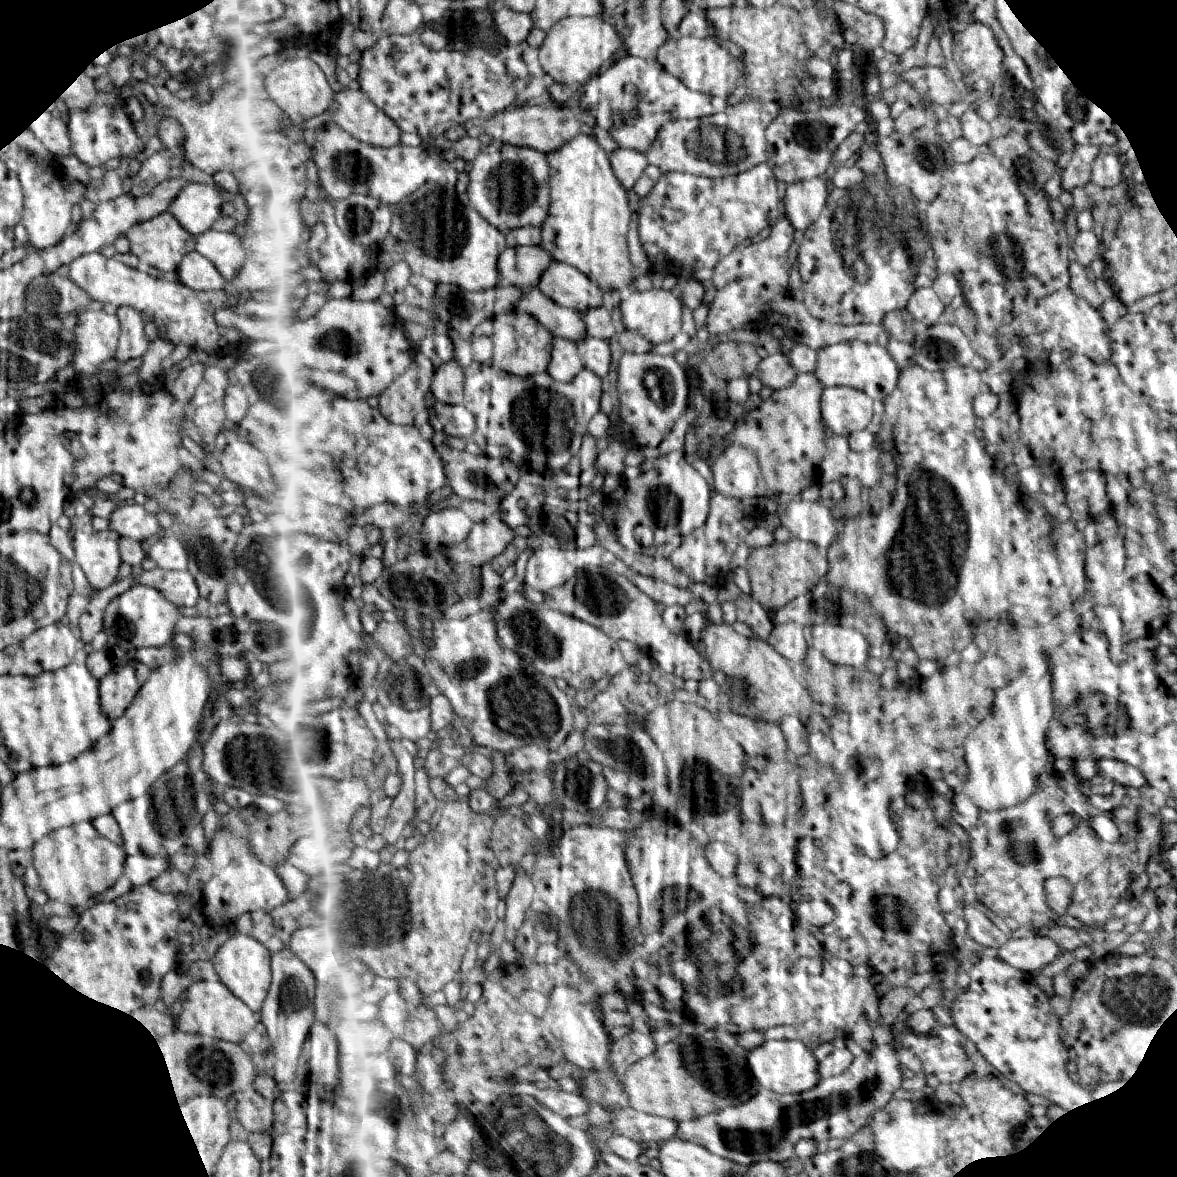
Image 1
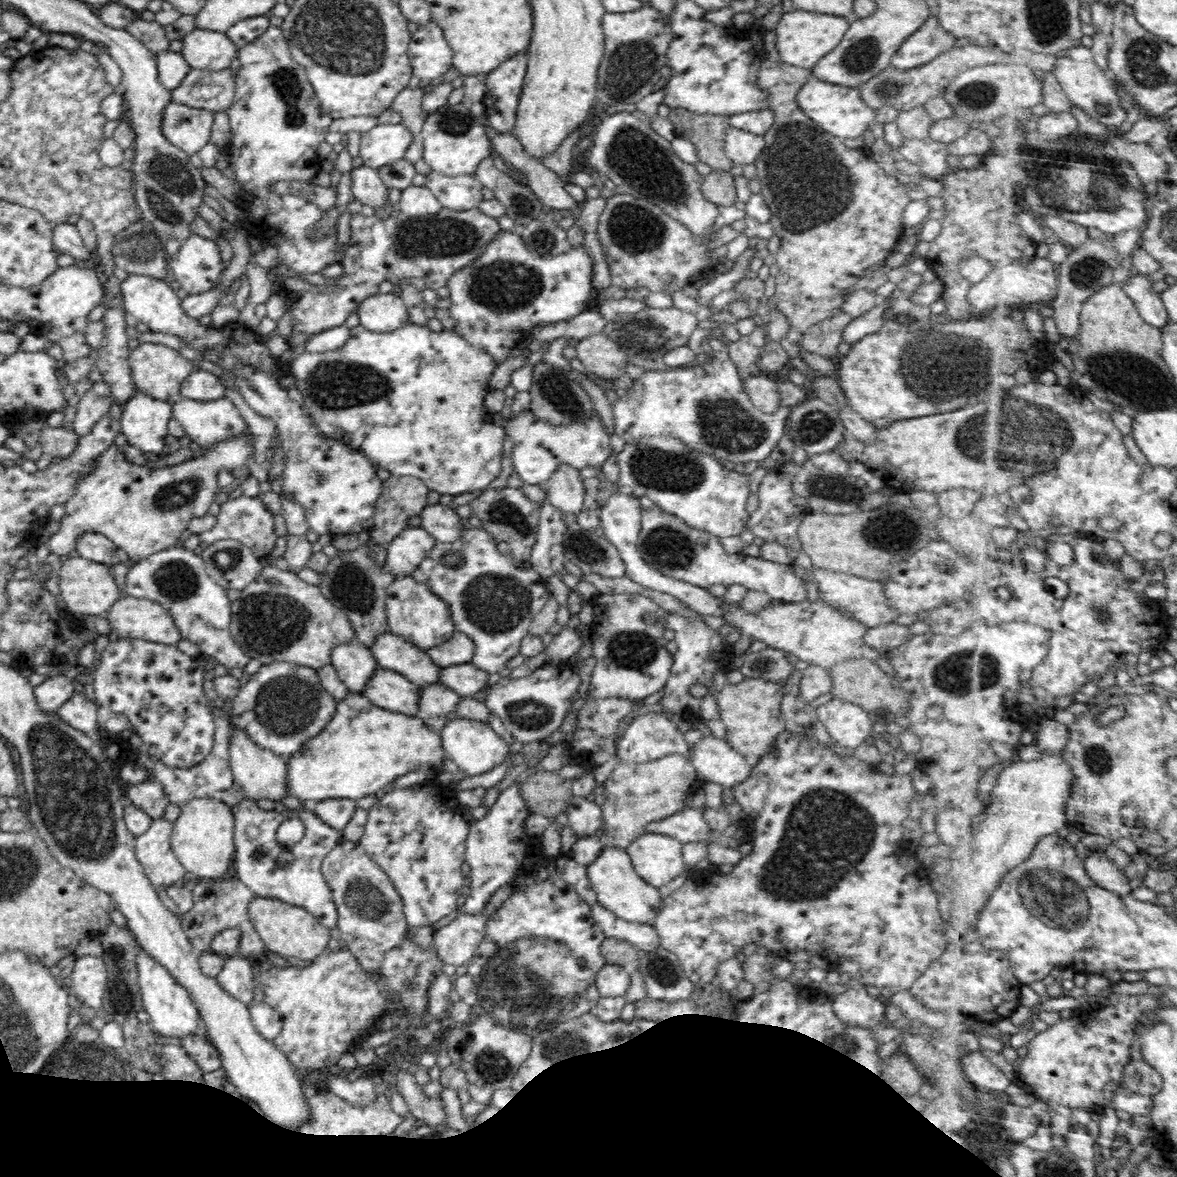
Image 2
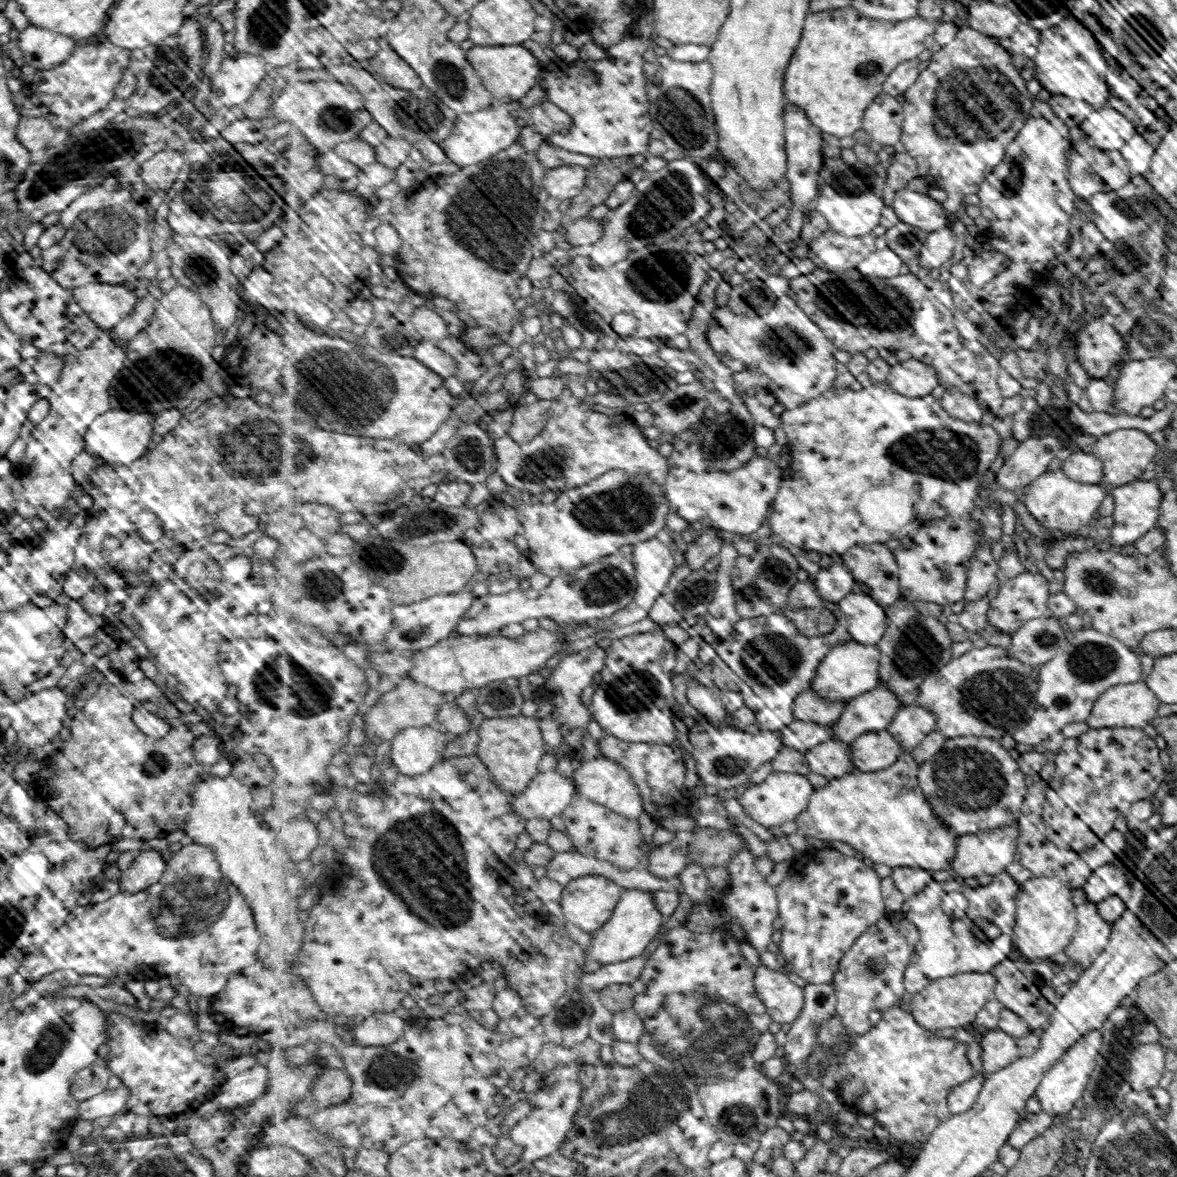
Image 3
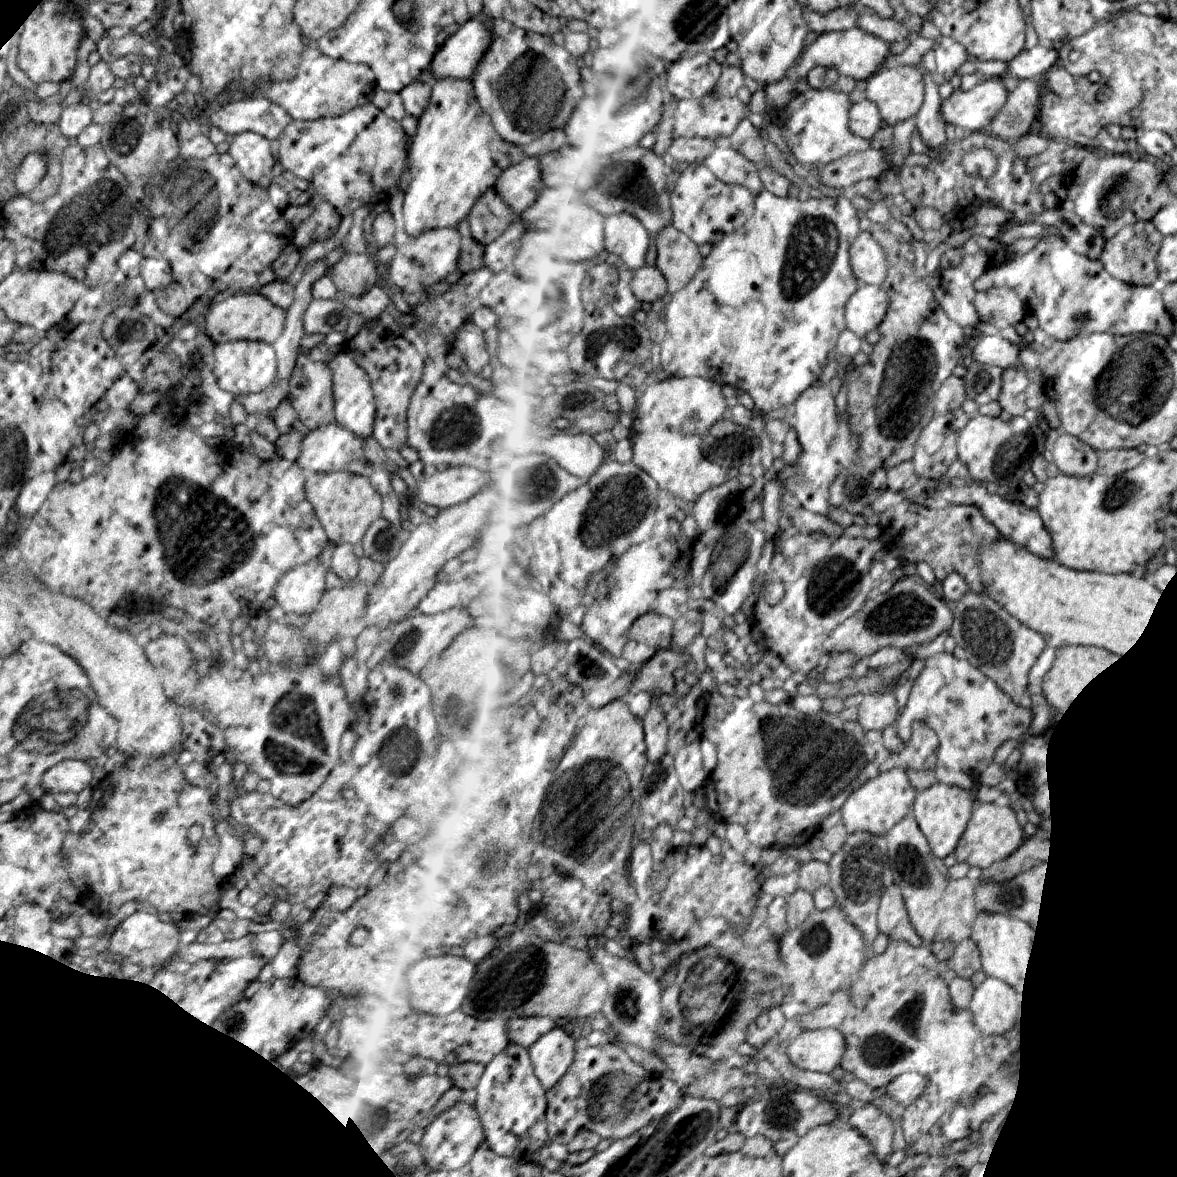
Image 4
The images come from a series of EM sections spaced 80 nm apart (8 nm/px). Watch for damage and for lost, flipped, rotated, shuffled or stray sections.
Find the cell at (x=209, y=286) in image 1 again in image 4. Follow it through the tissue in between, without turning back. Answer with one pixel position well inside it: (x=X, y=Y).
(x=863, y=118)

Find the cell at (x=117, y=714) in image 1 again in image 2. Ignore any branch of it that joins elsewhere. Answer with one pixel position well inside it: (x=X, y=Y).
(x=504, y=84)

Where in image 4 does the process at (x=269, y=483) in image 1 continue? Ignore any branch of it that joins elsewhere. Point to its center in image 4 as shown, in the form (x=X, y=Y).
(x=867, y=307)

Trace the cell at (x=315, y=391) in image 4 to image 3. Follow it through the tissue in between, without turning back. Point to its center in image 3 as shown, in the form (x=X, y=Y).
(x=604, y=836)

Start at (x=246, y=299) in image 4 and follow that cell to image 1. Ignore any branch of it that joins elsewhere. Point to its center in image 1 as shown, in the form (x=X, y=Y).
(x=871, y=368)

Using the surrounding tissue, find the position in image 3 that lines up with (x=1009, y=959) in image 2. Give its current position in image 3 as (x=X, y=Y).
(x=226, y=972)

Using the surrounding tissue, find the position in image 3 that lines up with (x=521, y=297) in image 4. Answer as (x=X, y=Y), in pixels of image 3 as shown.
(x=783, y=696)

